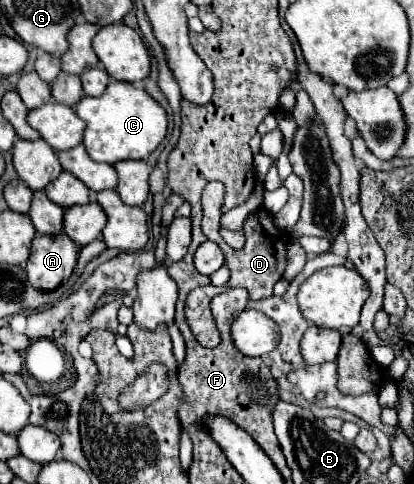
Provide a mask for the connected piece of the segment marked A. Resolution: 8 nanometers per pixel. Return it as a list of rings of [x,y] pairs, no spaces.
[[[64,232],[56,236],[36,236],[28,258],[28,278],[34,288],[56,290],[66,284],[76,268],[80,246],[66,238]]]

